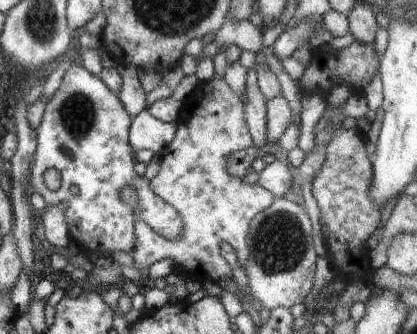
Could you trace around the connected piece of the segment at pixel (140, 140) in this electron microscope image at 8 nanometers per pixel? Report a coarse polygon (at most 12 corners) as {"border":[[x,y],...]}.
{"border":[[147,110],[131,119],[135,153],[160,154],[173,141],[176,123],[162,123]]}

